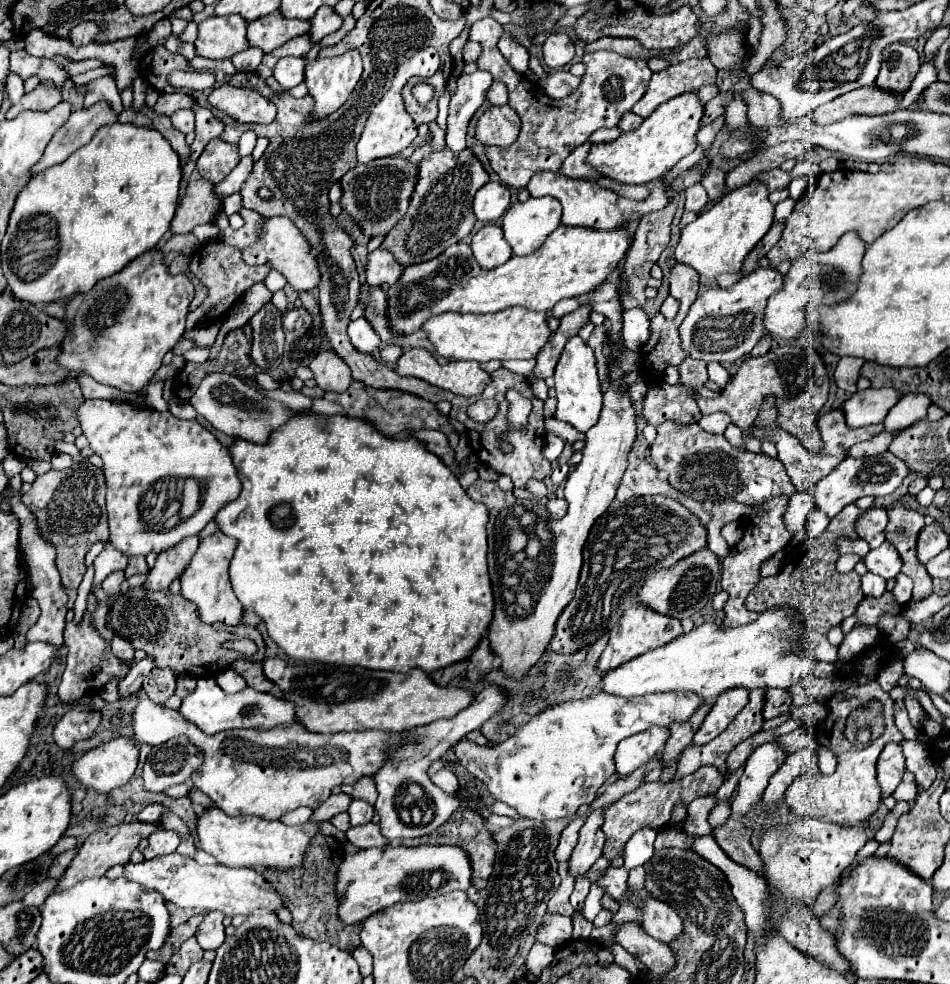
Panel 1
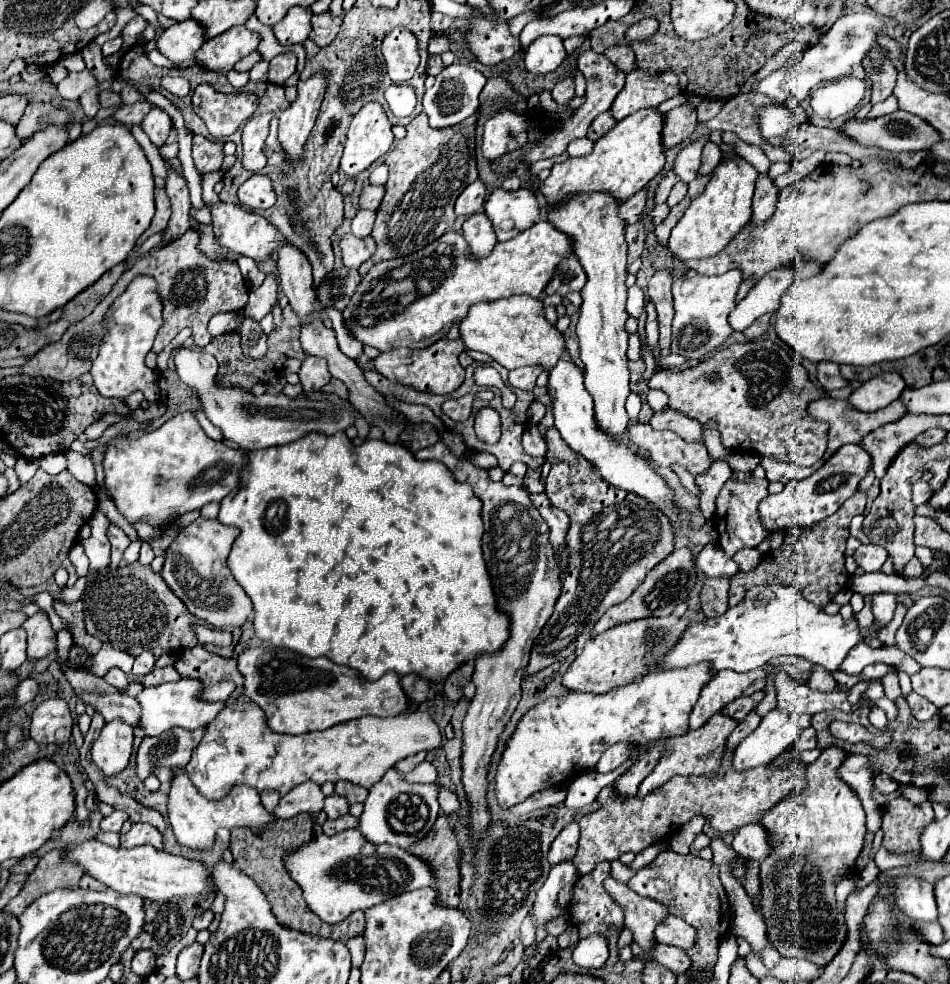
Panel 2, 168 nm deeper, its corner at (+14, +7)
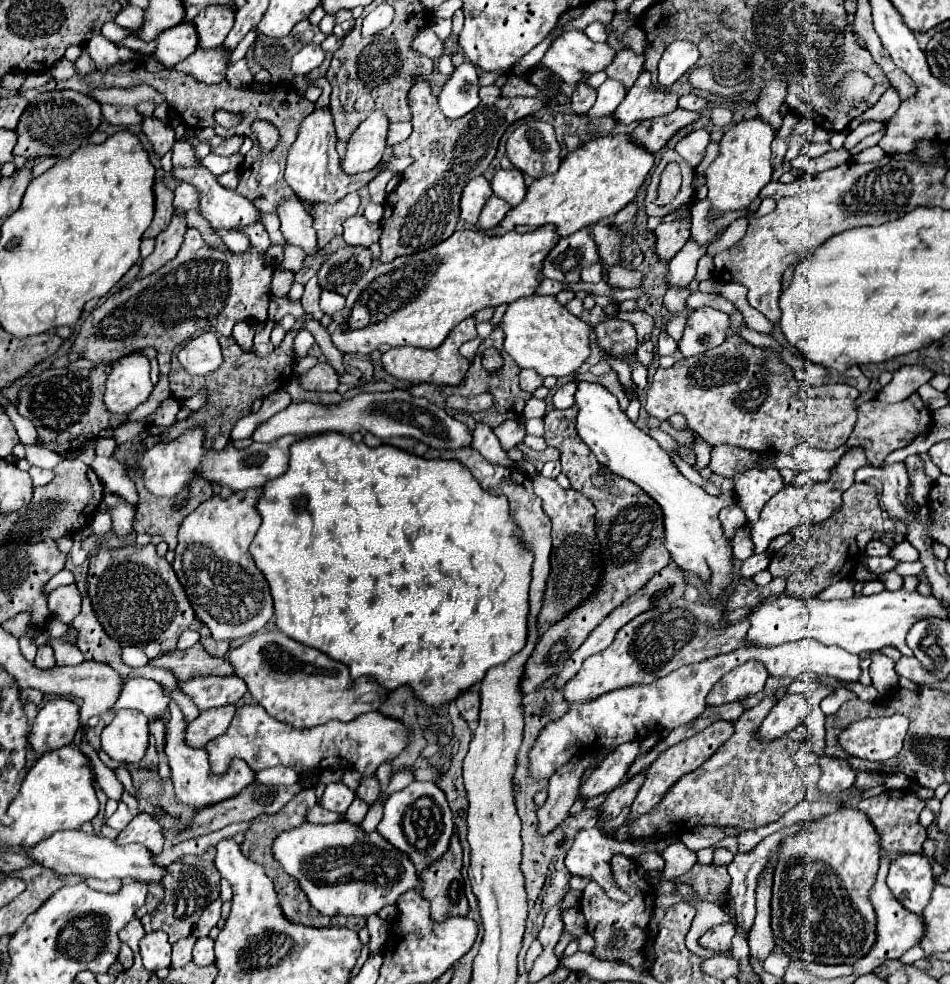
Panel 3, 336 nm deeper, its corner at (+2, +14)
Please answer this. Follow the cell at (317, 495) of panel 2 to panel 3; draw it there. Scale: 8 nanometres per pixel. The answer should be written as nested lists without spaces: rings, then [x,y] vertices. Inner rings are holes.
[[[324,432],[290,446],[290,468],[286,474],[270,480],[264,486],[264,494],[258,502],[262,514],[262,526],[256,532],[250,554],[264,572],[272,598],[276,626],[288,638],[302,642],[328,654],[332,660],[350,668],[352,680],[368,676],[386,690],[398,686],[410,686],[420,702],[432,708],[440,708],[456,700],[462,692],[476,686],[488,672],[488,668],[508,662],[526,646],[528,638],[528,586],[534,554],[524,542],[518,524],[510,518],[510,506],[506,496],[494,496],[482,490],[476,478],[456,460],[424,460],[394,446],[368,448],[364,442],[354,442],[350,436],[338,432]]]

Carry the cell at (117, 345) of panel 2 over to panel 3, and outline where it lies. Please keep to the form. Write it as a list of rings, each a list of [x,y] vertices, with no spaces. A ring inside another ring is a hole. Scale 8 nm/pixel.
[[[140,352],[122,356],[118,364],[112,366],[112,374],[106,380],[106,392],[104,392],[104,404],[108,408],[108,412],[112,414],[128,414],[132,412],[136,406],[140,406],[142,402],[148,400],[150,392],[154,390],[154,384],[150,382],[150,362],[146,356],[142,356]]]

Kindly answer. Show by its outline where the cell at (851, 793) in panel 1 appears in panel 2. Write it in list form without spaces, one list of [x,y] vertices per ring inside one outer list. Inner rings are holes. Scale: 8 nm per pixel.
[[[832,745],[832,747],[826,747],[826,749],[822,749],[822,753],[820,753],[820,757],[814,761],[814,763],[810,763],[810,765],[806,765],[806,787],[800,791],[800,793],[790,793],[790,795],[786,795],[780,803],[776,803],[764,817],[762,817],[762,825],[774,835],[774,853],[772,855],[768,855],[764,861],[762,861],[762,917],[764,917],[764,921],[766,921],[766,935],[768,935],[768,939],[770,939],[770,943],[772,943],[772,947],[780,953],[780,955],[784,955],[784,957],[802,957],[802,959],[808,959],[808,961],[812,961],[812,963],[816,963],[816,965],[826,965],[836,953],[838,953],[838,949],[842,947],[842,943],[844,943],[844,939],[846,939],[846,923],[844,923],[844,917],[838,913],[838,909],[836,909],[836,899],[834,899],[834,885],[832,885],[832,881],[834,881],[834,877],[838,875],[838,873],[842,873],[842,877],[846,877],[846,875],[850,875],[850,873],[854,873],[854,861],[856,861],[856,857],[858,857],[858,853],[860,853],[860,849],[862,849],[862,839],[864,839],[864,833],[866,833],[866,823],[864,823],[864,809],[862,809],[862,803],[858,801],[858,795],[844,783],[844,781],[838,781],[838,765],[842,765],[842,761],[846,759],[846,751],[842,749],[842,747],[836,747],[836,745]]]

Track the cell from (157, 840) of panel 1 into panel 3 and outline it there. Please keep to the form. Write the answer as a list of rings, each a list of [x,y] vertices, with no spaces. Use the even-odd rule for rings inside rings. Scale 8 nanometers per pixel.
[[[136,814],[134,820],[116,836],[118,844],[142,844],[152,854],[160,854],[164,846],[164,836],[160,824],[150,814]]]

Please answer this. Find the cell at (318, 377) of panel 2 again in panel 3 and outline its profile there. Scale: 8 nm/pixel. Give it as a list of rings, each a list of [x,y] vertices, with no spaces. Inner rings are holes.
[[[316,364],[306,374],[296,374],[296,378],[310,392],[334,392],[338,388],[338,374],[330,364]]]

